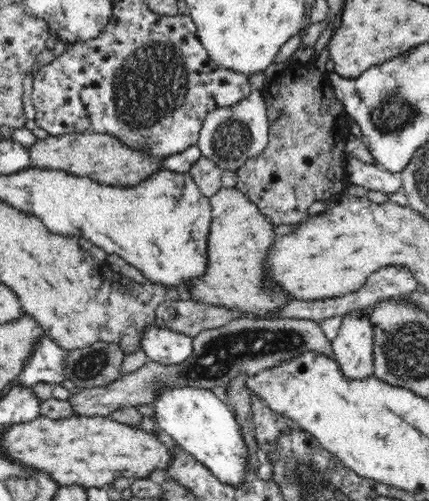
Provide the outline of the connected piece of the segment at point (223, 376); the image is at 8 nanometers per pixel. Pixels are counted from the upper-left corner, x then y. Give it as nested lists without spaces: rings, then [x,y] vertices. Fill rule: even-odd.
[[[238,318],[237,320],[227,323],[224,327],[213,330],[201,331],[193,337],[193,352],[190,357],[182,363],[174,365],[161,365],[160,363],[149,361],[143,367],[140,367],[134,373],[125,373],[116,381],[109,383],[107,386],[97,388],[81,388],[79,393],[72,394],[69,402],[72,407],[86,417],[107,416],[113,411],[123,407],[139,407],[141,405],[153,405],[162,390],[171,388],[172,386],[190,387],[196,389],[214,389],[214,387],[227,387],[229,383],[238,376],[250,377],[278,367],[280,363],[298,357],[300,354],[307,351],[334,358],[331,343],[326,340],[326,334],[317,322],[309,319],[294,319],[294,318]]]

